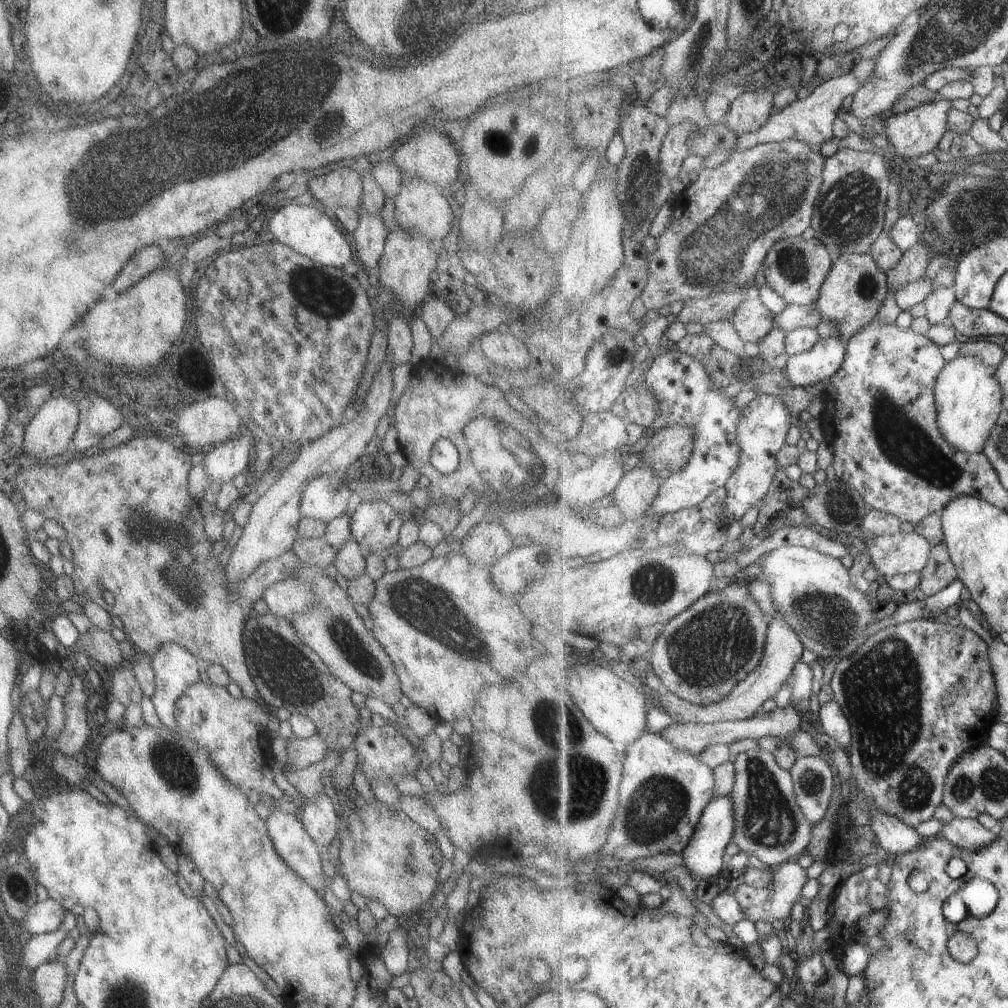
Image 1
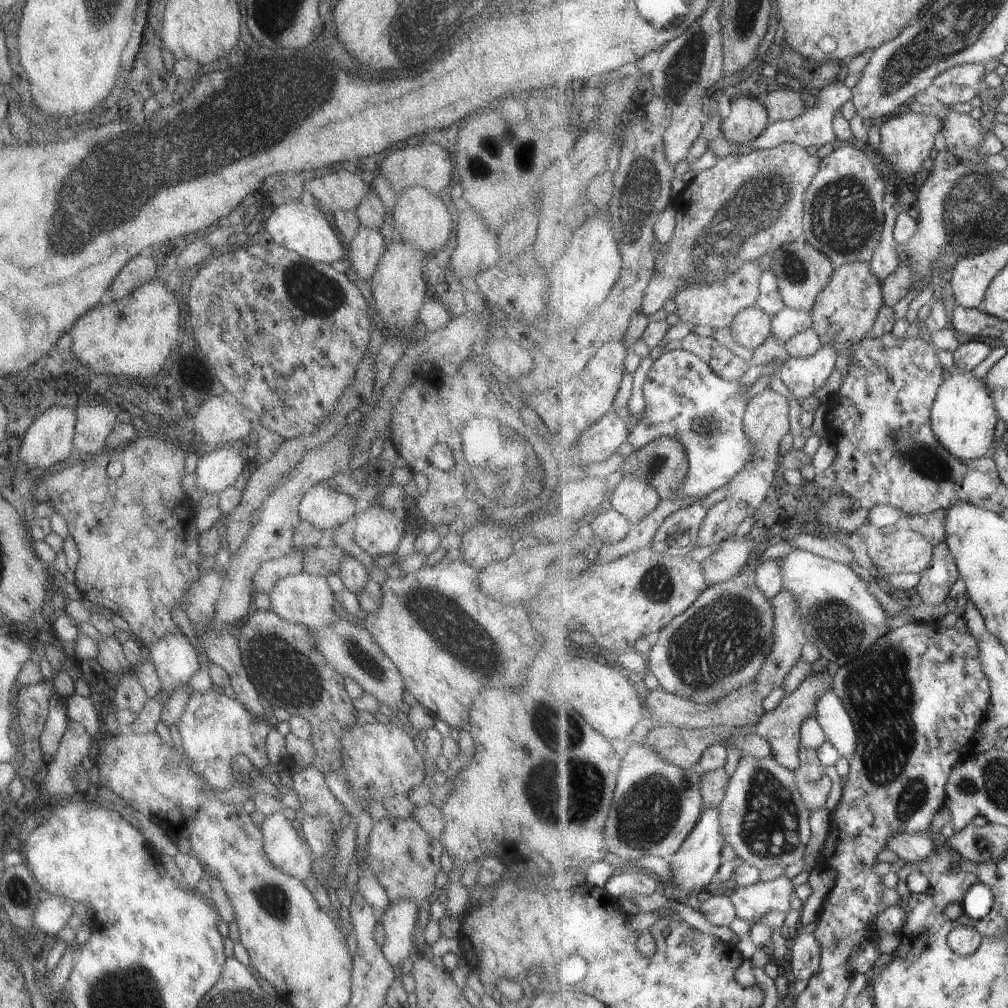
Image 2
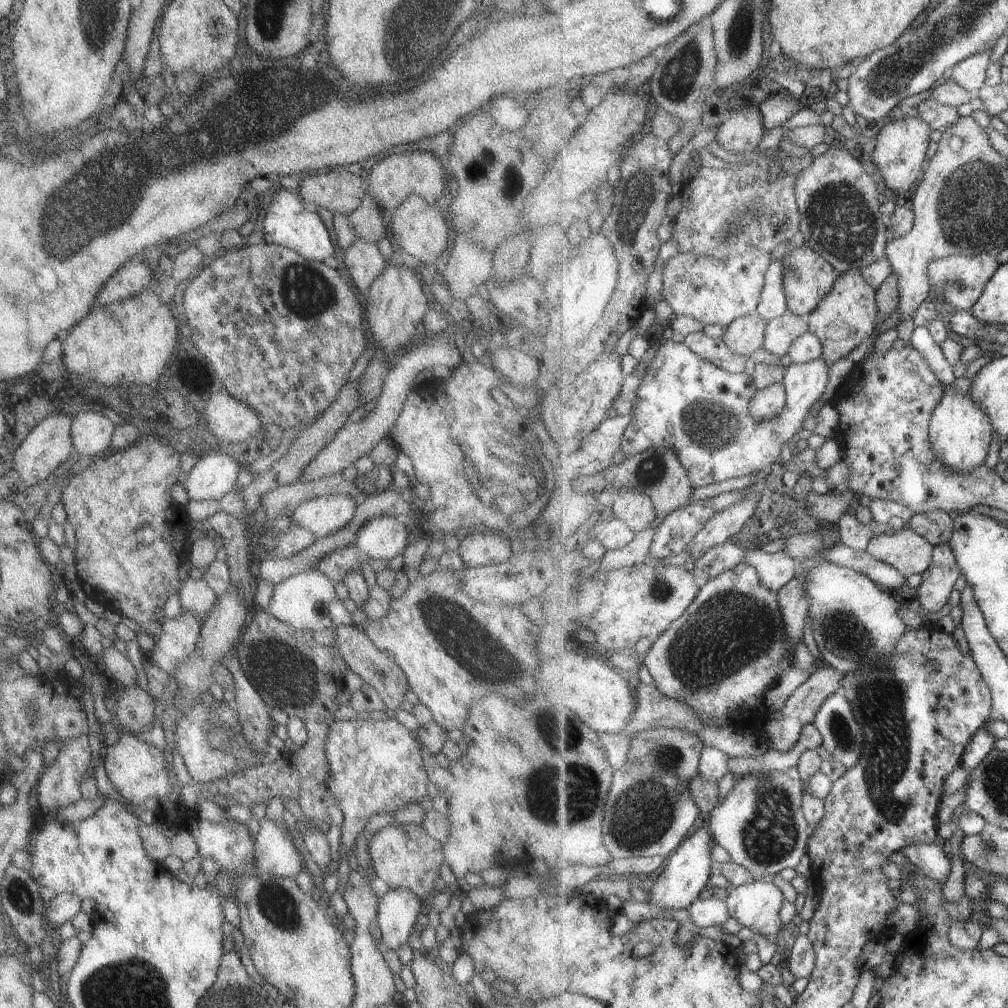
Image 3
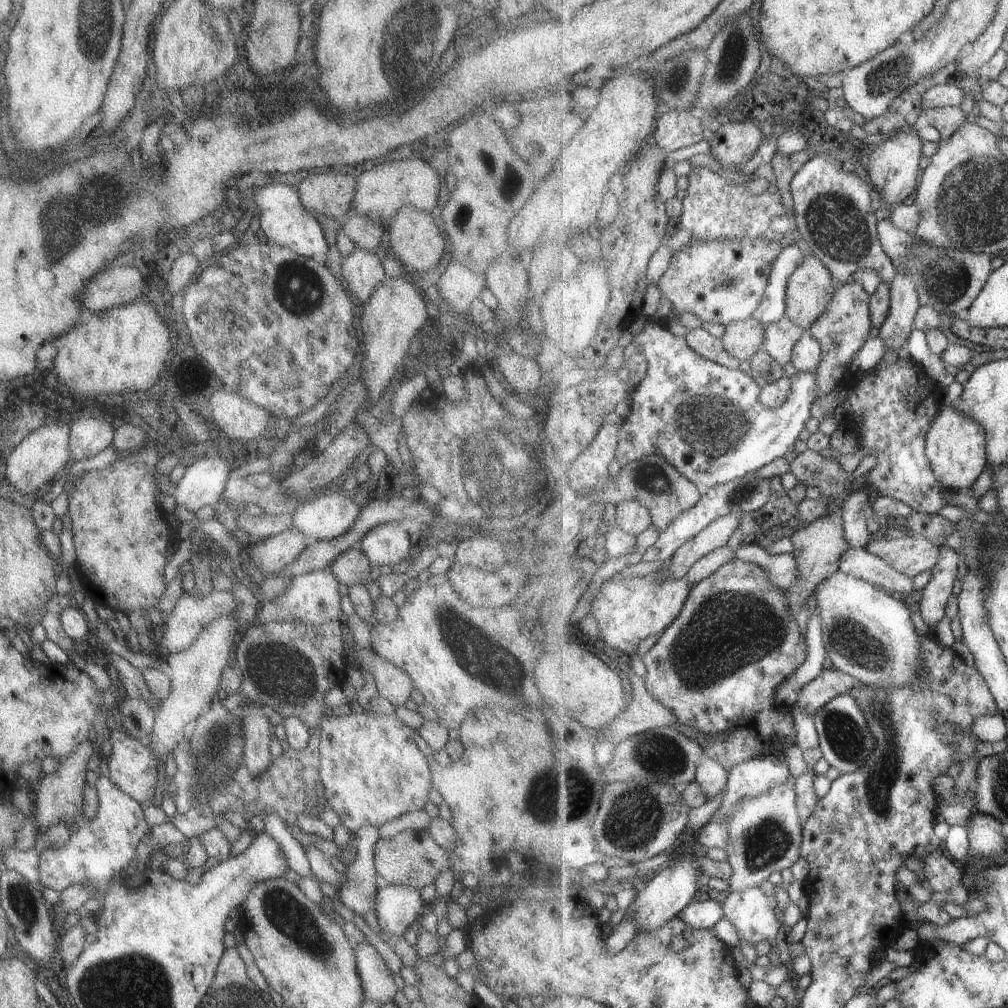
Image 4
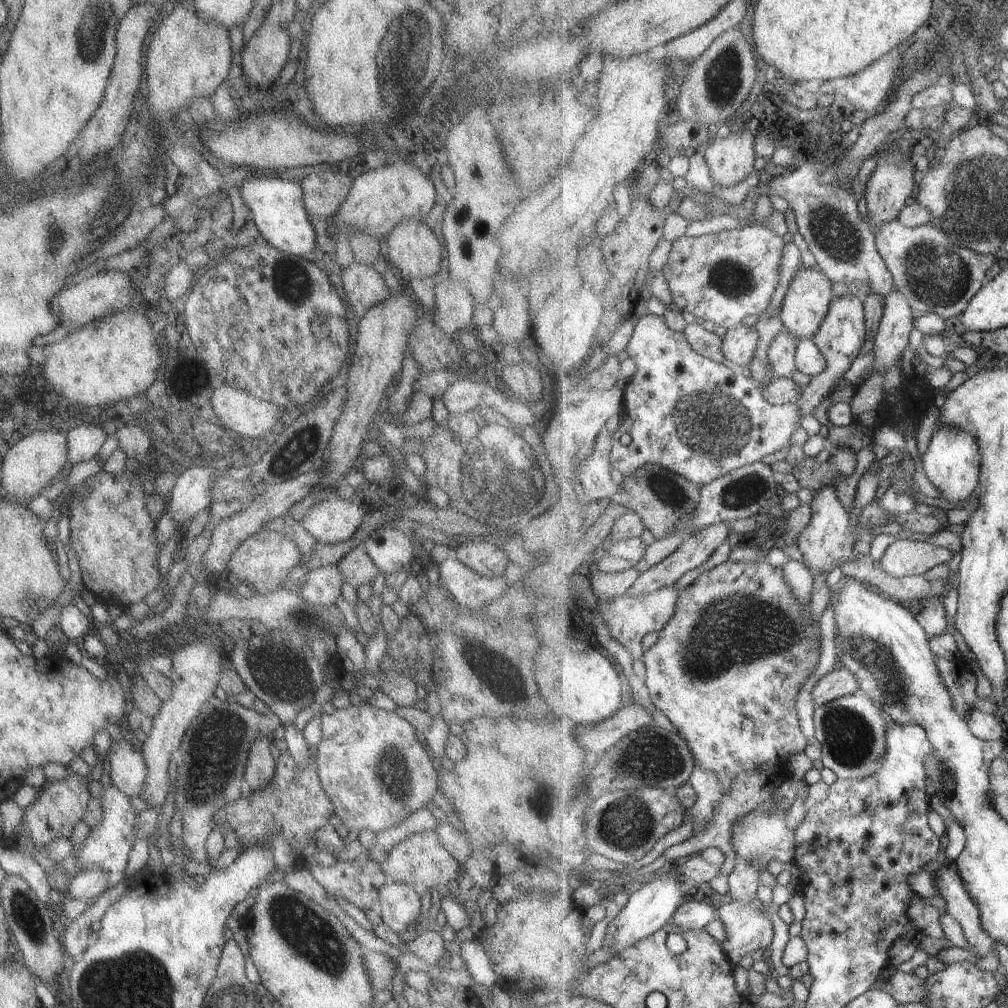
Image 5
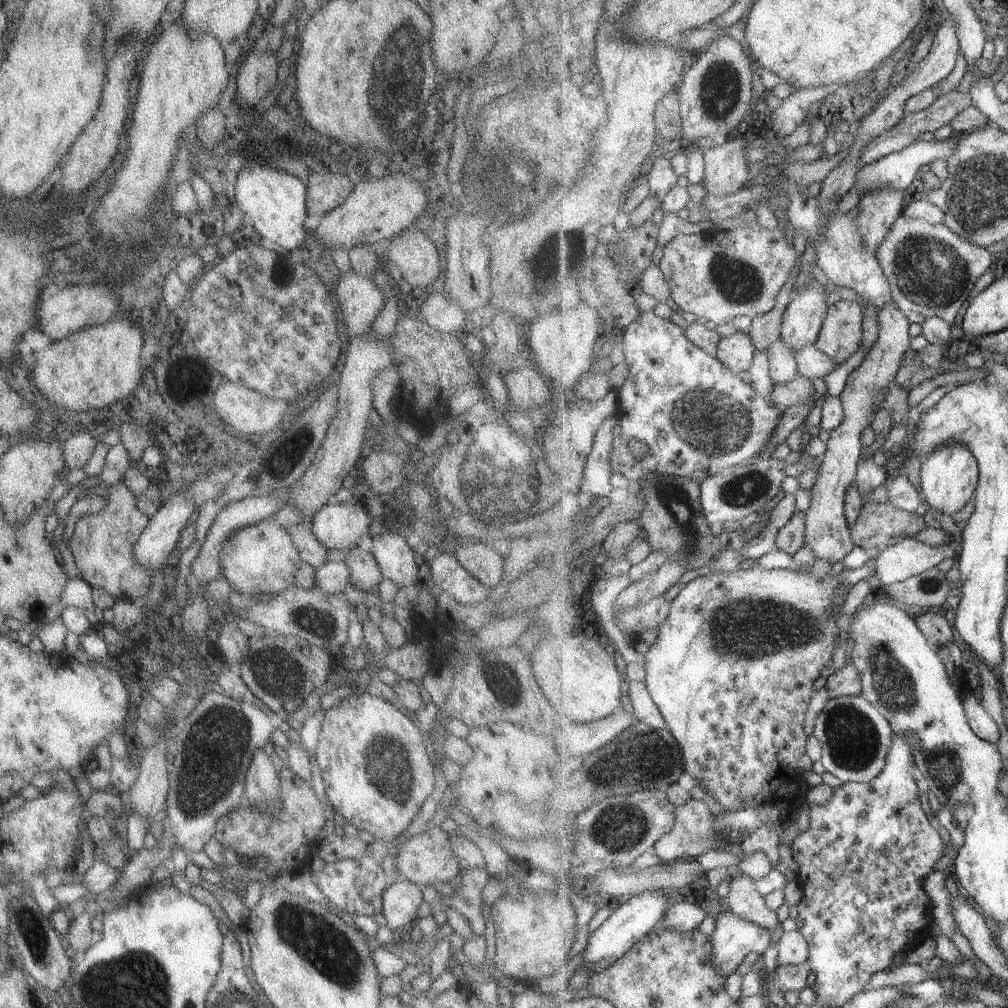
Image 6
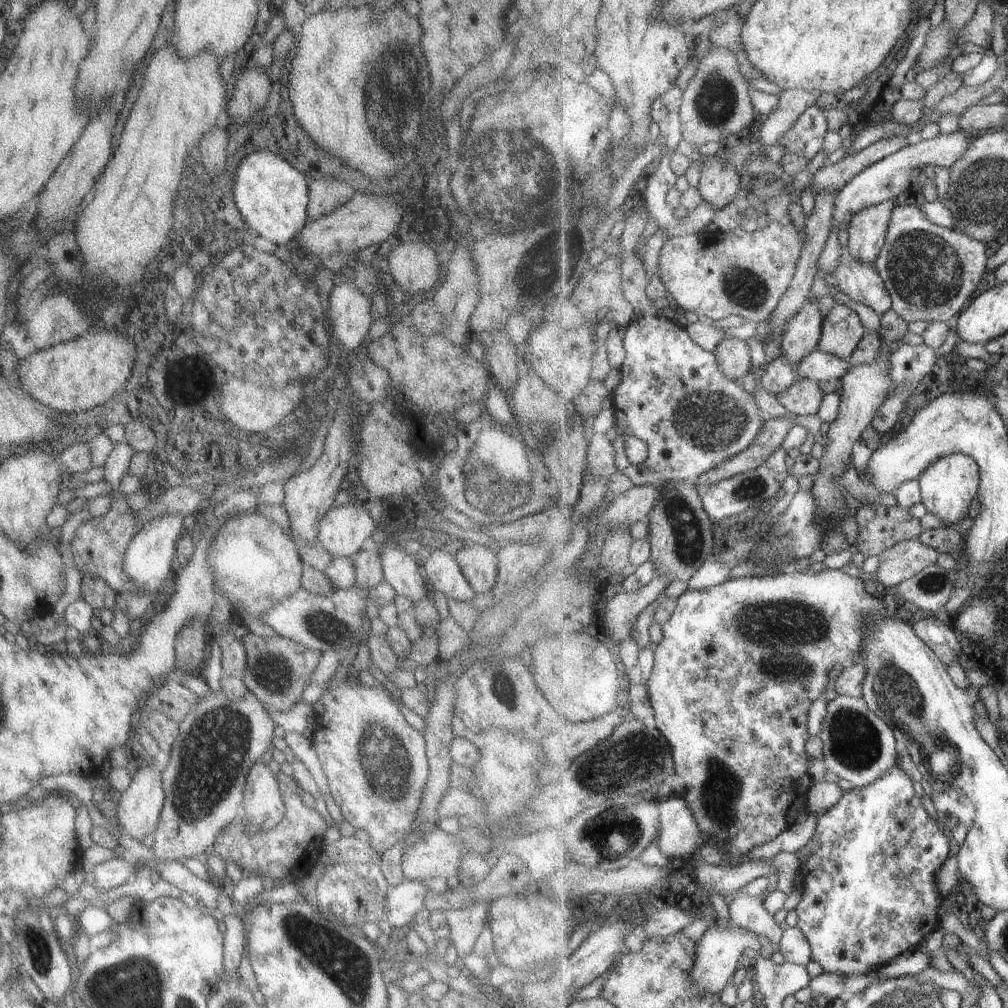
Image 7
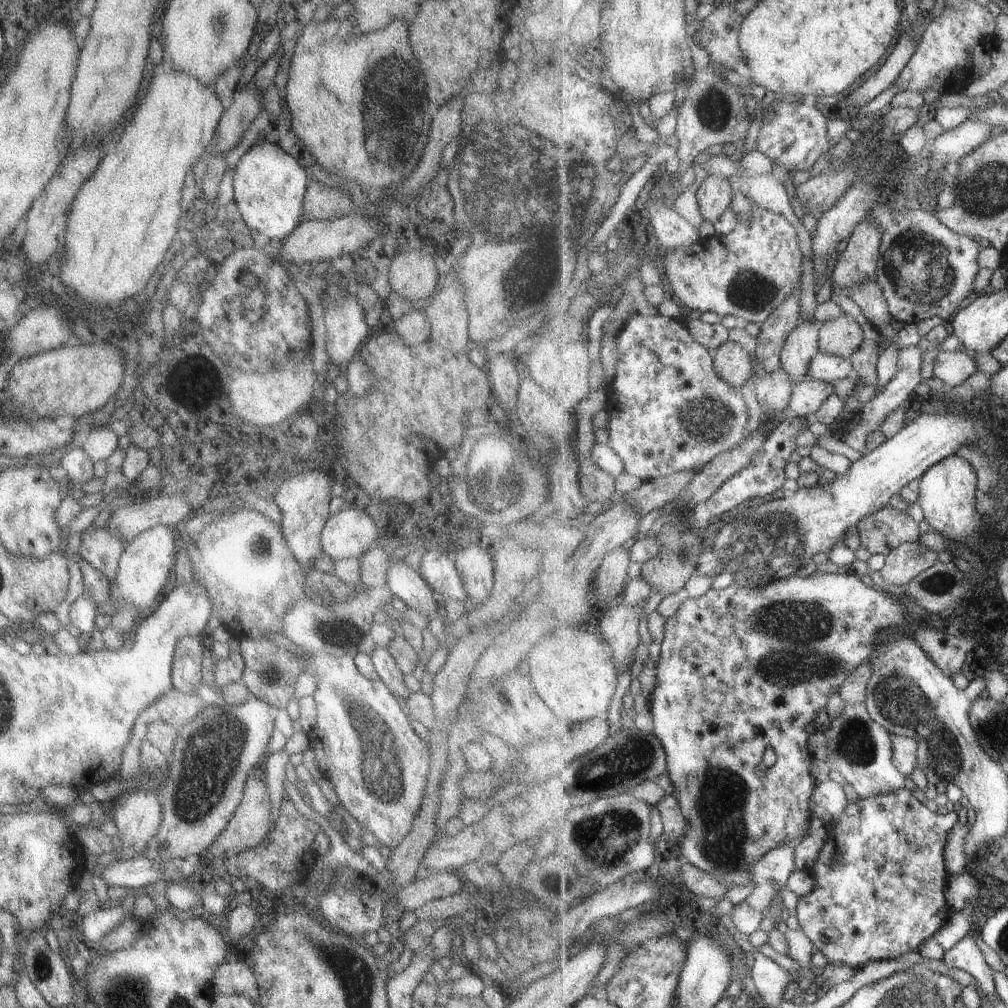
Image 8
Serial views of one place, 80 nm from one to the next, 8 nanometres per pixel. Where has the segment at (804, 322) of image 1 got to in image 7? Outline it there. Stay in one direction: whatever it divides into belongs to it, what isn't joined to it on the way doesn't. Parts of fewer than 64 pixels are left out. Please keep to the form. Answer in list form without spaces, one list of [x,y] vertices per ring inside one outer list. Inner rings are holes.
[[[781,354],[772,363],[767,364],[767,371],[760,383],[765,390],[779,398],[780,394],[787,392],[798,379],[796,368]]]

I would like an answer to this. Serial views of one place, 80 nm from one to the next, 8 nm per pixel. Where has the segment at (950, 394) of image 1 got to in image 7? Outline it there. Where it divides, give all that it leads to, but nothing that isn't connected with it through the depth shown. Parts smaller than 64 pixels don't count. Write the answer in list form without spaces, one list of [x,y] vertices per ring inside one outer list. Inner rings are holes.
[[[953,453],[934,462],[919,476],[922,490],[922,502],[919,511],[935,514],[942,518],[949,527],[964,531],[970,522],[970,506],[978,496],[981,486],[982,470],[971,455]]]

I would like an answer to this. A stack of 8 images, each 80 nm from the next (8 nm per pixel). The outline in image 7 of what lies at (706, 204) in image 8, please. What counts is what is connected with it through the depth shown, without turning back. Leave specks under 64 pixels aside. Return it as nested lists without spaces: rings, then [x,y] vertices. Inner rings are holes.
[[[706,158],[703,160],[702,177],[697,188],[705,202],[715,208],[731,204],[739,192],[741,171],[733,165]]]

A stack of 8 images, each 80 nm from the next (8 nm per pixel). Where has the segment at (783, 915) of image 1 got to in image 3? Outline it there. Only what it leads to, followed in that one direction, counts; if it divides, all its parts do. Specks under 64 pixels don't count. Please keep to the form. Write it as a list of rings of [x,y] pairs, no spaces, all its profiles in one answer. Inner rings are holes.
[[[753,881],[733,888],[726,901],[731,918],[737,919],[757,937],[779,937],[785,925],[779,918],[783,892],[773,883]]]

